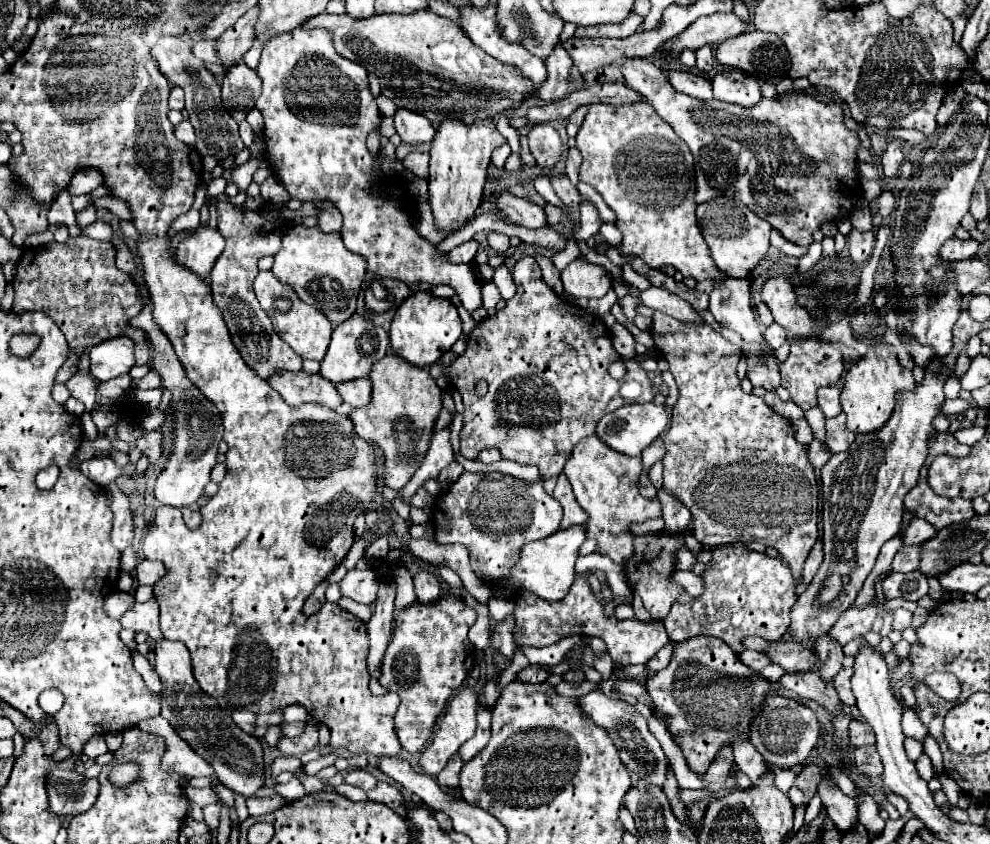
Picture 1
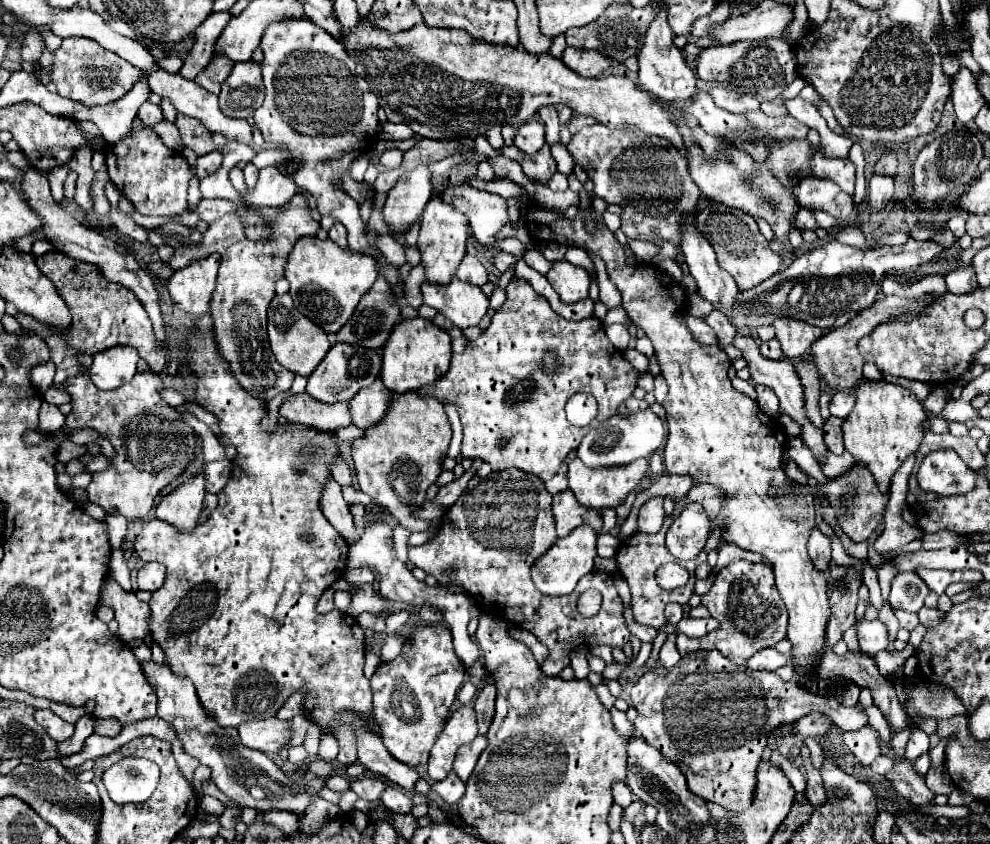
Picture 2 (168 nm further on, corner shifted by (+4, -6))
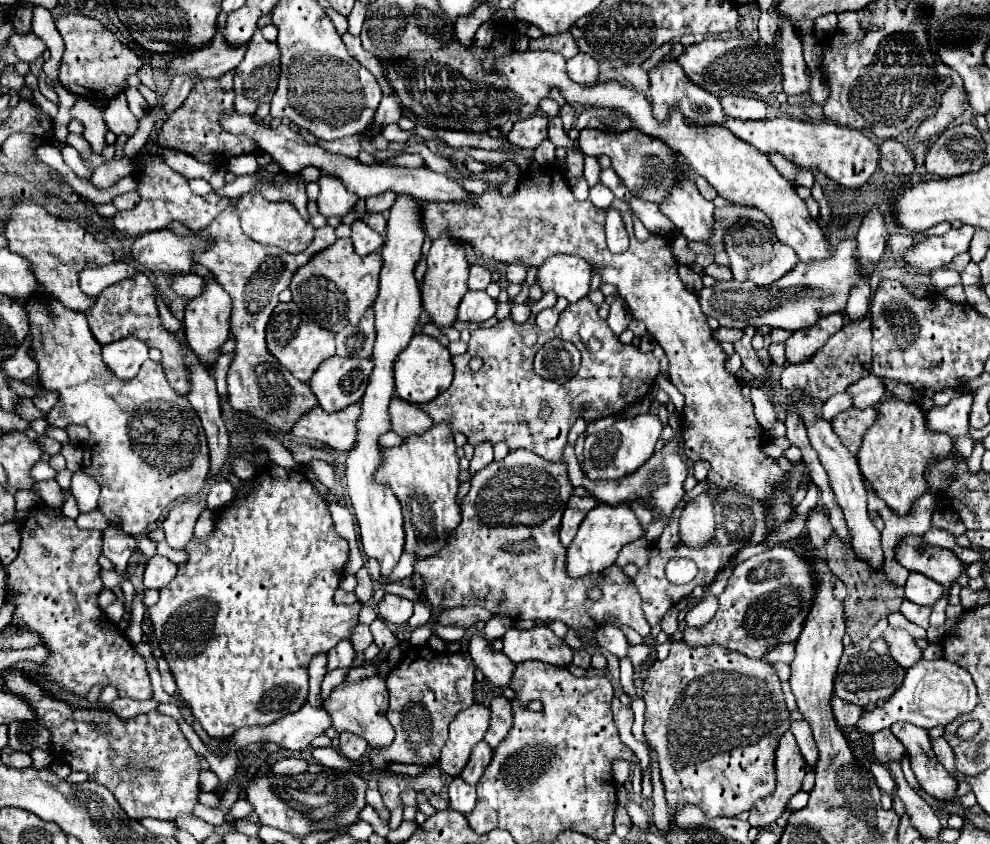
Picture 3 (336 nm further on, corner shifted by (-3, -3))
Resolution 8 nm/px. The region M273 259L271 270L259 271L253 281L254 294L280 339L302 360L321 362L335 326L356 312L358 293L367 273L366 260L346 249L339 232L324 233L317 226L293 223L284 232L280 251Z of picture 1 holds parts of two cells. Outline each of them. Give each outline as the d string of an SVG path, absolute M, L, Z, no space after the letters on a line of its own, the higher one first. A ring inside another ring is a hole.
M290 223L282 236L280 251L273 259L271 270L274 277L290 286L304 303L324 313L334 326L356 312L367 263L364 257L346 249L339 232L324 233L317 226Z
M272 270L259 271L253 282L254 294L256 294L263 311L269 314L274 331L278 333L280 339L302 357L302 360L314 359L321 362L327 353L335 328L331 321L314 306L304 303L290 286L283 285L277 277L274 277Z

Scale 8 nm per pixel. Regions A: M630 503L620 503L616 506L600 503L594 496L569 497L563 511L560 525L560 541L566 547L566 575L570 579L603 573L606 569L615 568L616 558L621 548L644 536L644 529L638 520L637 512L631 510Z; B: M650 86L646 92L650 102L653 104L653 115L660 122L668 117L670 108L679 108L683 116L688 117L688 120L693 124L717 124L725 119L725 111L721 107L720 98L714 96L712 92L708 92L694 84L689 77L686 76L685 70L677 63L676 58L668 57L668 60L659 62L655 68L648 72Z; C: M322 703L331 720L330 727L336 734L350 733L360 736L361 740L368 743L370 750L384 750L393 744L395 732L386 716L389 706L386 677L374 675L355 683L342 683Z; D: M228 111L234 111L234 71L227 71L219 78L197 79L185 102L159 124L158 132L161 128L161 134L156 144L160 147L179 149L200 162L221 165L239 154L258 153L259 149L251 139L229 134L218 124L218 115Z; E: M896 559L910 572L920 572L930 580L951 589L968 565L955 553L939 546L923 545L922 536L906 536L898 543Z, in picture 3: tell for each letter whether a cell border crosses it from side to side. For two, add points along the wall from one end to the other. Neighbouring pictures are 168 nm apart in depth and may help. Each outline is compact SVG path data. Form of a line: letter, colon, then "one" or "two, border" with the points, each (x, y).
A: two, border (600, 503), (584, 516), (567, 547)
B: one
C: one
D: one
E: one

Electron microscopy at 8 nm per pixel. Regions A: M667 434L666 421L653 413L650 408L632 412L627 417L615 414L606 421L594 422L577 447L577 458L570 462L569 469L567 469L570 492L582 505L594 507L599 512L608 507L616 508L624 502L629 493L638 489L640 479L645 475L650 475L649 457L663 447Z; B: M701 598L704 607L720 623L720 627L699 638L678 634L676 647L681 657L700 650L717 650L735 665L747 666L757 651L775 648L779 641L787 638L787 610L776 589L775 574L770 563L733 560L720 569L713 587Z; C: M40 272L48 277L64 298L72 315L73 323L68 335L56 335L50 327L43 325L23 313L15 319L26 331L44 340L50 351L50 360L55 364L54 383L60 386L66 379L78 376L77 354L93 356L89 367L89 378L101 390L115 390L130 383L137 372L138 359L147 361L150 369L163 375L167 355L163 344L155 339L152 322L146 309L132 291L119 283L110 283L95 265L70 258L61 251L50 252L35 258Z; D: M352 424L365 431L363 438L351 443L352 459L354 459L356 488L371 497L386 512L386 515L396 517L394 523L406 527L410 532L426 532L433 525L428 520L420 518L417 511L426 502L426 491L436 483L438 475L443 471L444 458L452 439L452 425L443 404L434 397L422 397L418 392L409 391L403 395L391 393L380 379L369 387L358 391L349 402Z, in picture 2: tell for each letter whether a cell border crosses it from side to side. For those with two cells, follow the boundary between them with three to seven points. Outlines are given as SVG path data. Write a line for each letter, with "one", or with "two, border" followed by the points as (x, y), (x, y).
A: two, border (577, 458), (592, 468), (621, 466), (640, 457), (648, 458)
B: one
C: two, border (93, 356), (100, 350), (122, 344), (131, 345), (137, 351), (139, 357)
D: two, border (391, 393), (392, 399), (389, 402), (385, 415), (373, 426), (364, 430)

